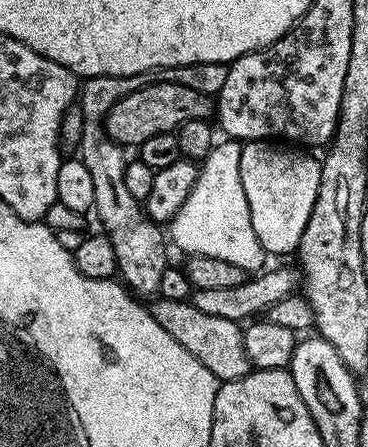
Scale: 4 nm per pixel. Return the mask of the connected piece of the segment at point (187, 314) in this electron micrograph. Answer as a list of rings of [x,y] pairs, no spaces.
[[[158,297],[149,302],[148,308],[156,323],[160,323],[160,327],[164,327],[164,331],[168,331],[168,335],[172,335],[172,339],[176,339],[176,343],[188,351],[188,355],[200,359],[200,363],[204,363],[204,367],[208,367],[219,382],[240,379],[252,372],[248,351],[244,351],[243,326],[239,322],[207,315],[190,299],[177,301]]]

